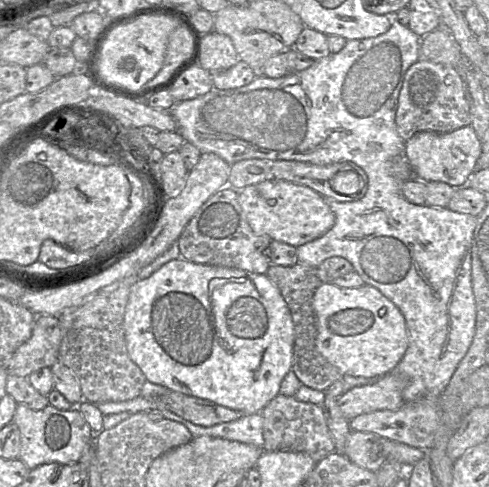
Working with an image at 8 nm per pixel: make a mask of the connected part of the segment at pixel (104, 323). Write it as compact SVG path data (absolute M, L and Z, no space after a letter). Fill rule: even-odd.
M137 275L128 276L105 287L85 304L69 308L58 316L61 329L58 361L76 376L85 401L122 402L141 393L146 378L128 355L123 328L130 288L137 281Z

